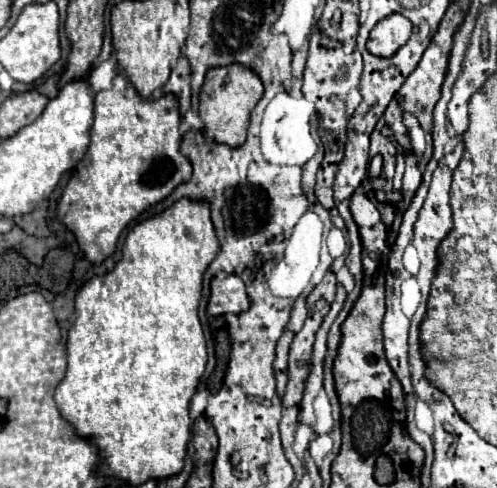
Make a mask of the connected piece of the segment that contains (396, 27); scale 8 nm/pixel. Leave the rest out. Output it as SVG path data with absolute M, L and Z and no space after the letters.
M402 14L382 18L370 32L366 48L376 56L392 56L410 38L412 24Z

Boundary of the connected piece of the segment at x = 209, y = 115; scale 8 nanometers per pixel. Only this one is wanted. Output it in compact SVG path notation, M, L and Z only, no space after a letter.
M230 64L226 68L212 68L206 74L206 80L200 90L200 108L198 116L202 120L204 136L216 144L226 144L230 148L238 148L246 140L246 130L250 122L250 112L256 102L262 98L262 82L254 72L242 68L242 64Z

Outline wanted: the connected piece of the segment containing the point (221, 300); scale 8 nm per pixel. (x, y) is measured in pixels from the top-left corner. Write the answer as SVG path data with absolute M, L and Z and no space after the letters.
M226 276L226 278L212 278L210 282L210 296L206 304L206 312L212 316L218 314L240 314L250 306L250 300L246 296L246 286L238 276Z

